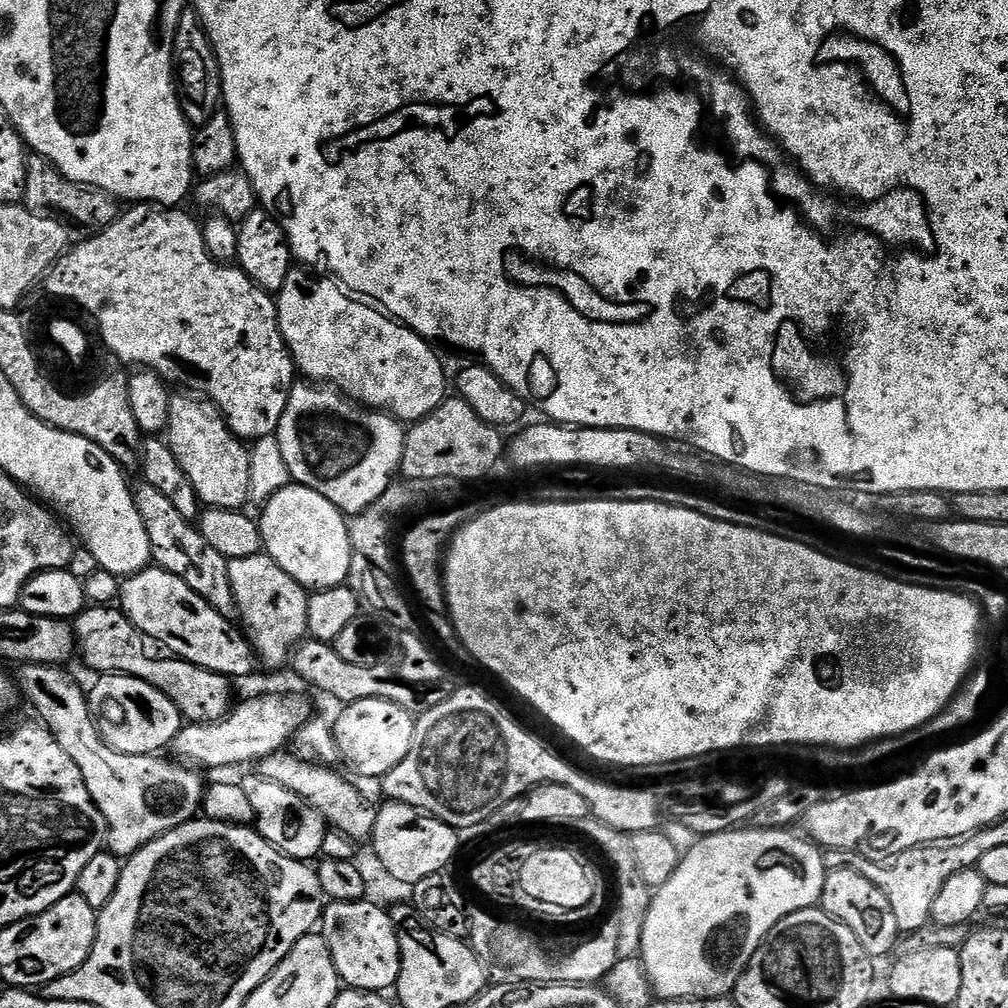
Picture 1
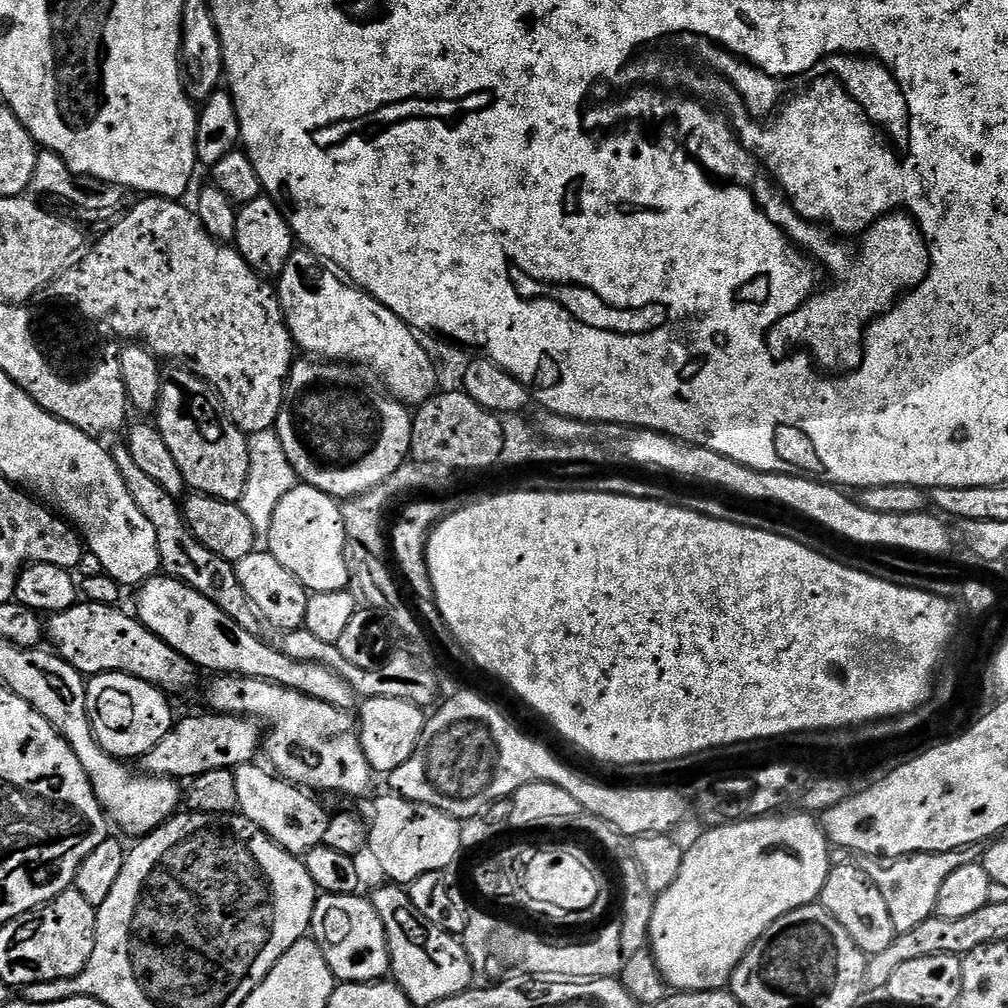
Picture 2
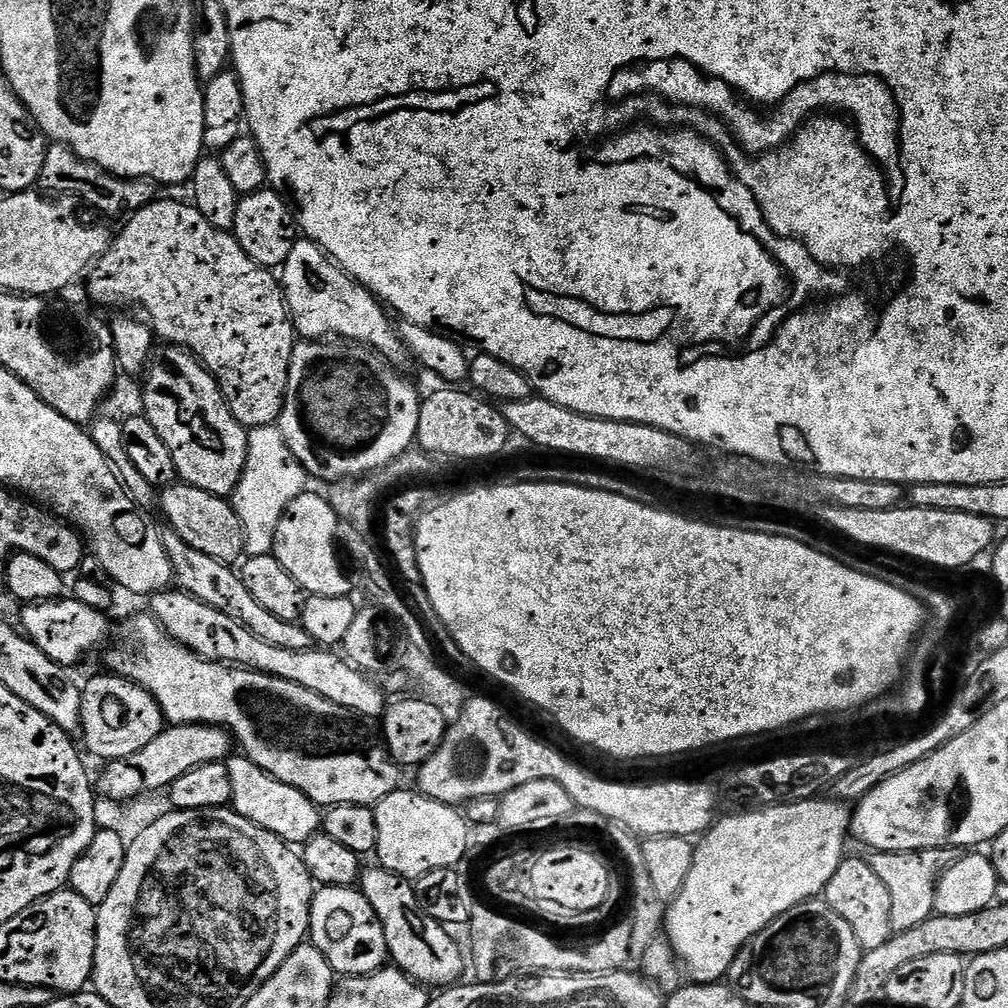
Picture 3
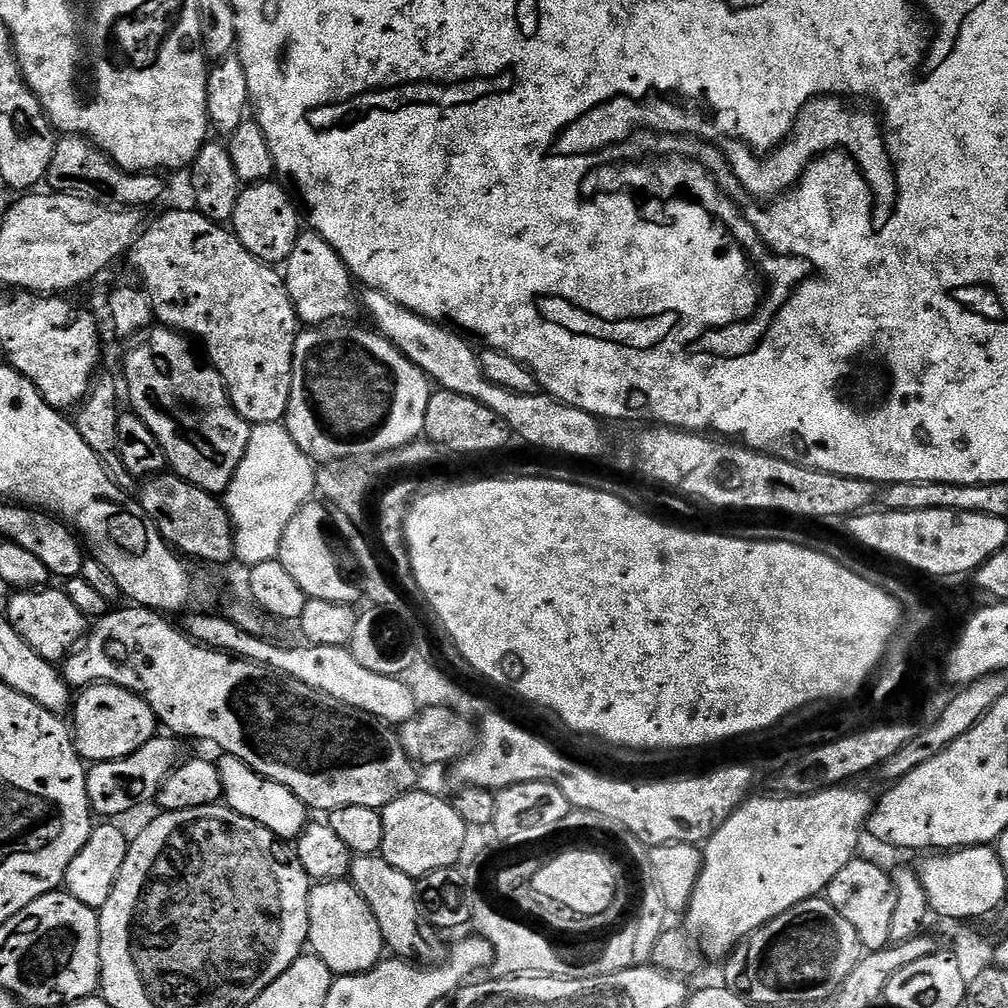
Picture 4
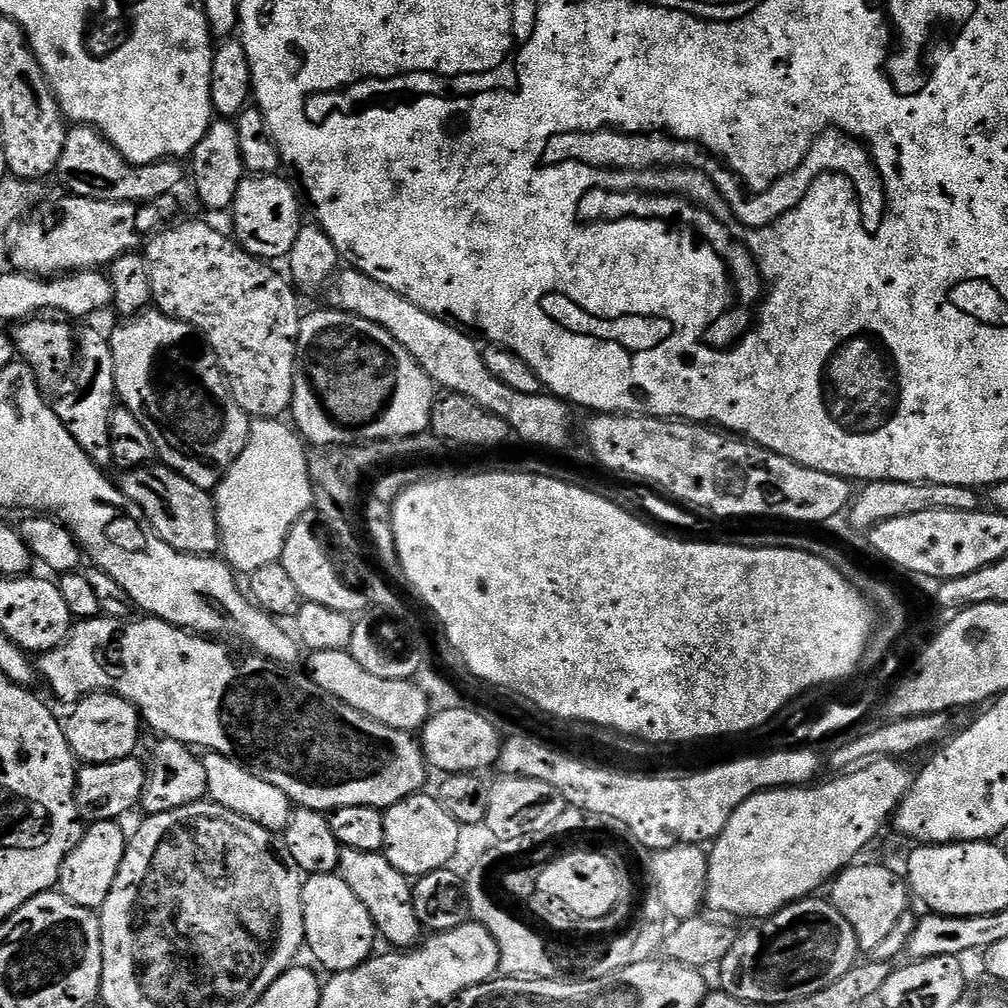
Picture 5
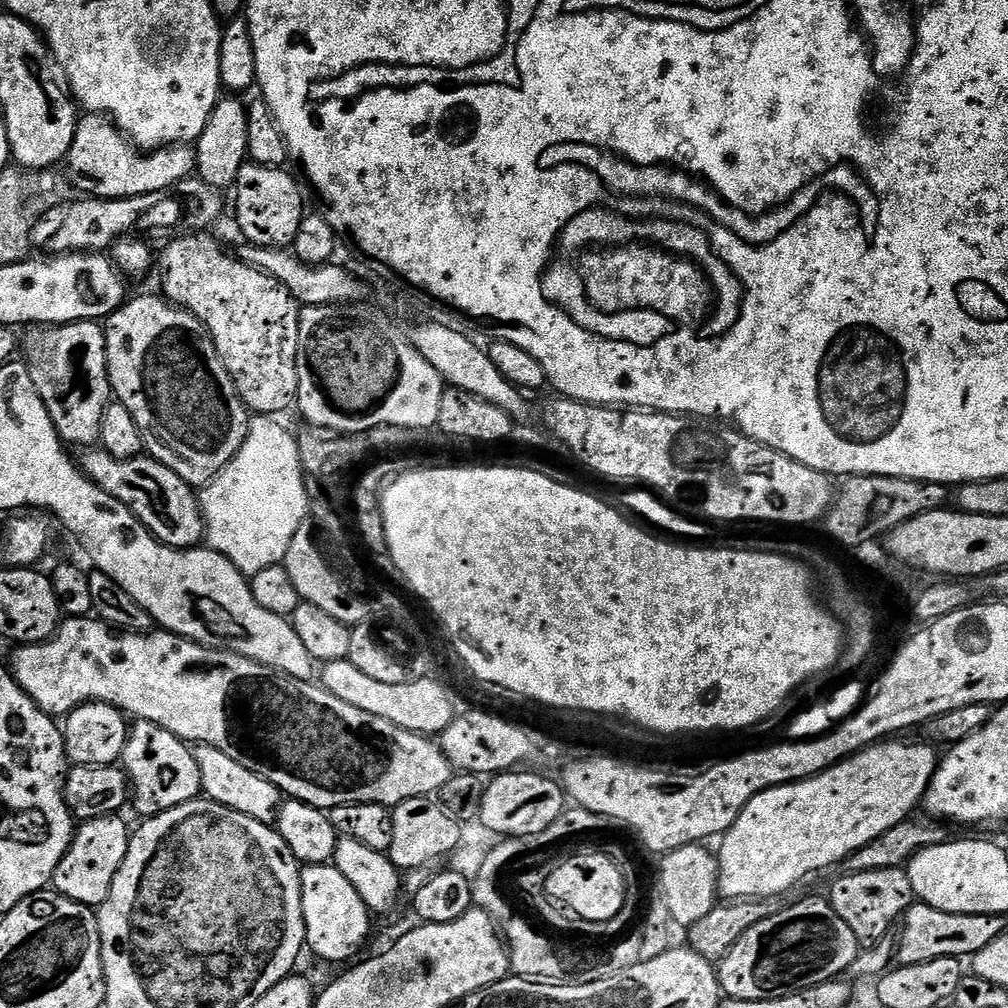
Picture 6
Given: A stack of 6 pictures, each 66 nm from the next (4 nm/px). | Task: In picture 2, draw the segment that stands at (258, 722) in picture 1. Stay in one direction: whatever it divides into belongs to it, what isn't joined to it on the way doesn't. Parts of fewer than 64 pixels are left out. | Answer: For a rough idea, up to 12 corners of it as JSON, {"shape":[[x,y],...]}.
{"shape":[[240,714],[177,719],[142,757],[188,782],[251,764],[262,732]]}

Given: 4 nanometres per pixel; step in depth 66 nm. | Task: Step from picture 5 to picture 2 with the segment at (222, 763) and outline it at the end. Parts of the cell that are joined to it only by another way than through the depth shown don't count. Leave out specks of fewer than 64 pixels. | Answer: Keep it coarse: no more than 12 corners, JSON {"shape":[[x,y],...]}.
{"shape":[[256,762],[234,769],[239,815],[288,852],[326,838],[315,795]]}

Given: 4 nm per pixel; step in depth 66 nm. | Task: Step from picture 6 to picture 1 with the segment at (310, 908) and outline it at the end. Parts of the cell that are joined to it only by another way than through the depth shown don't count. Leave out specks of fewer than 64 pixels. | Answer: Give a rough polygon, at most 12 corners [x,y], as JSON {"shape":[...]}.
{"shape":[[329,903],[322,935],[348,988],[384,994],[400,978],[391,915]]}

